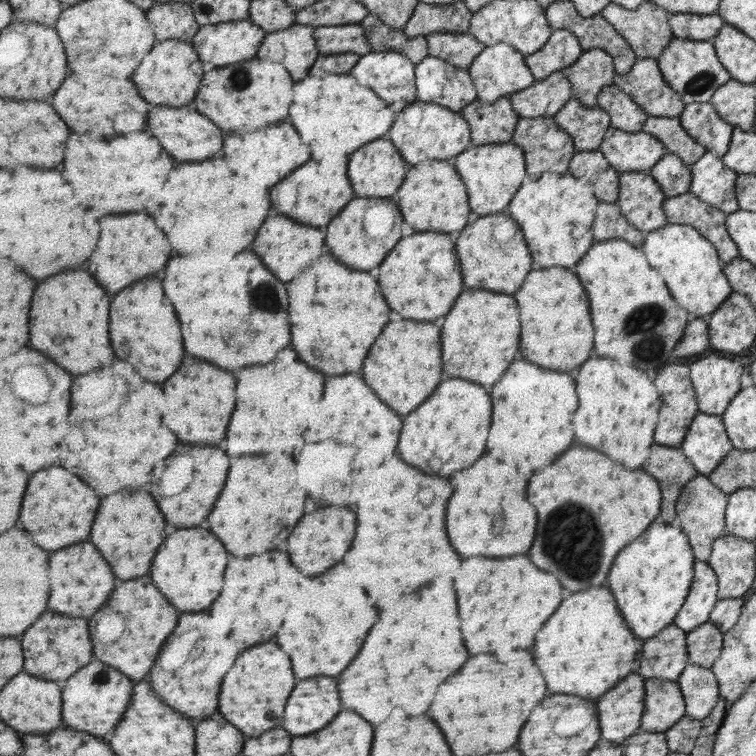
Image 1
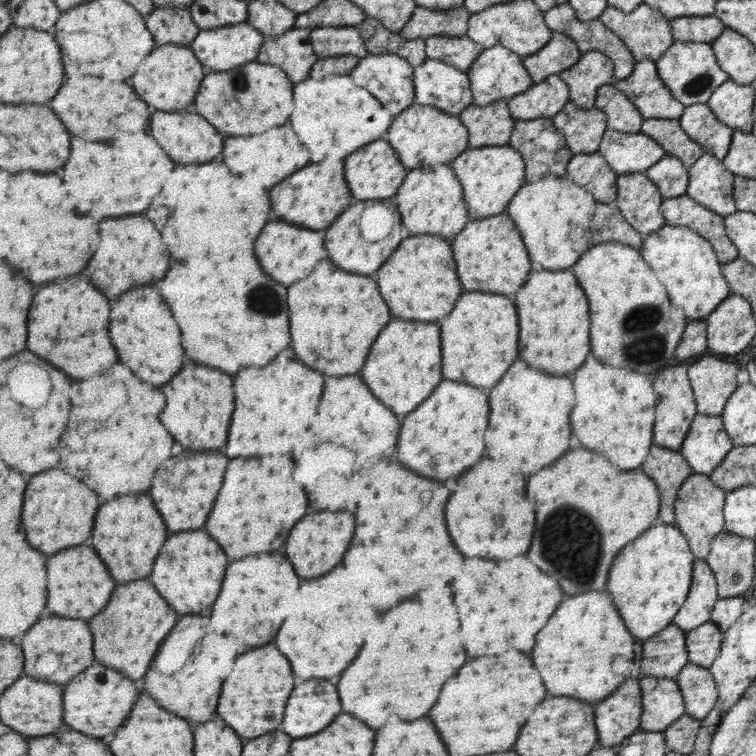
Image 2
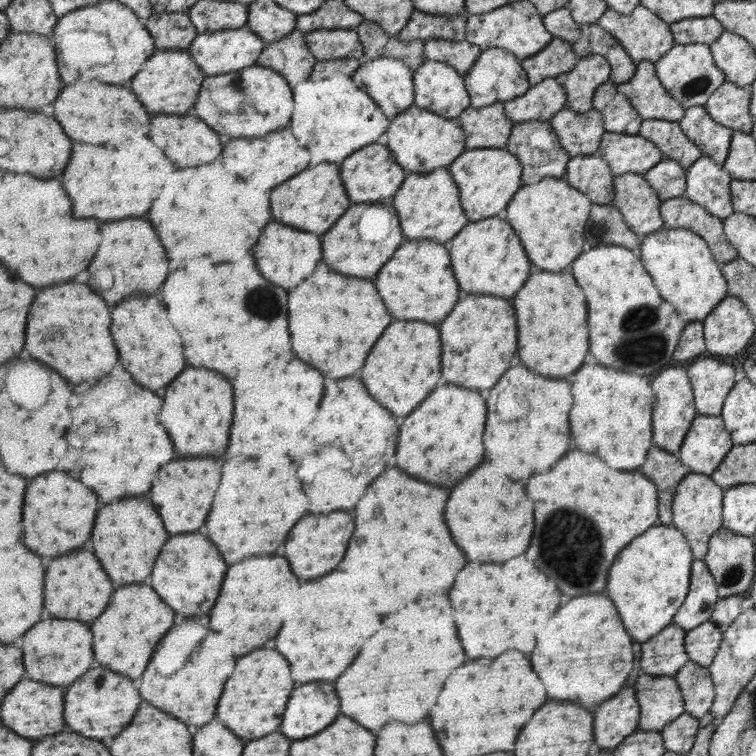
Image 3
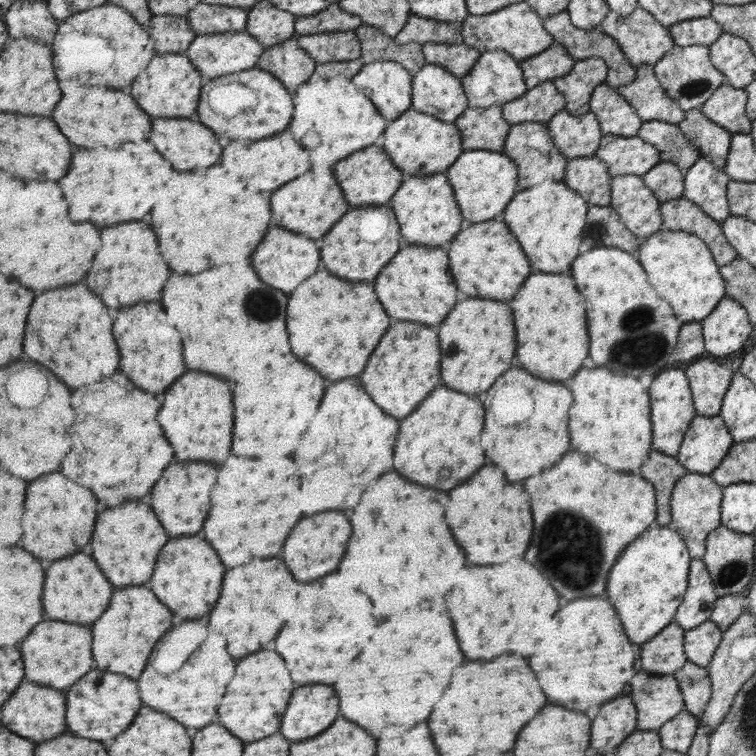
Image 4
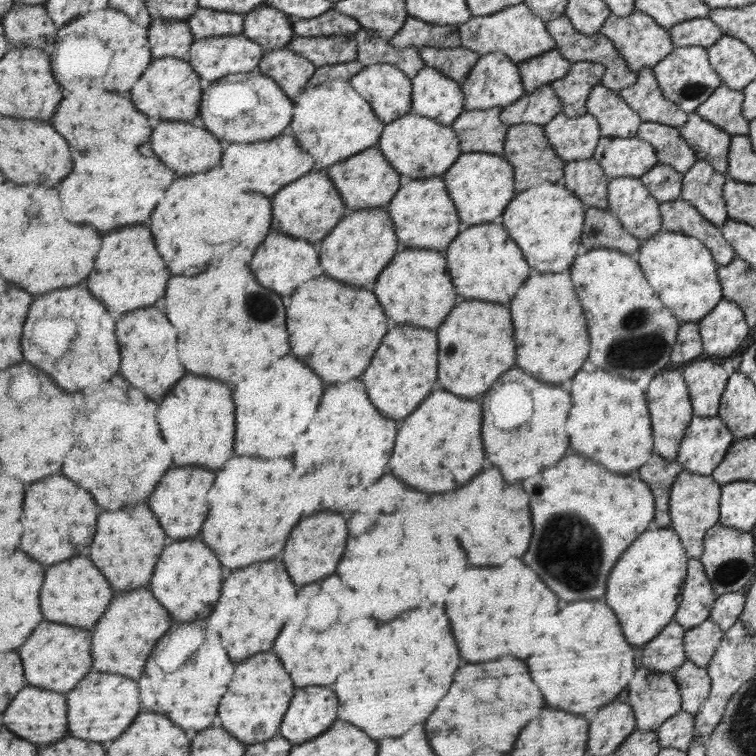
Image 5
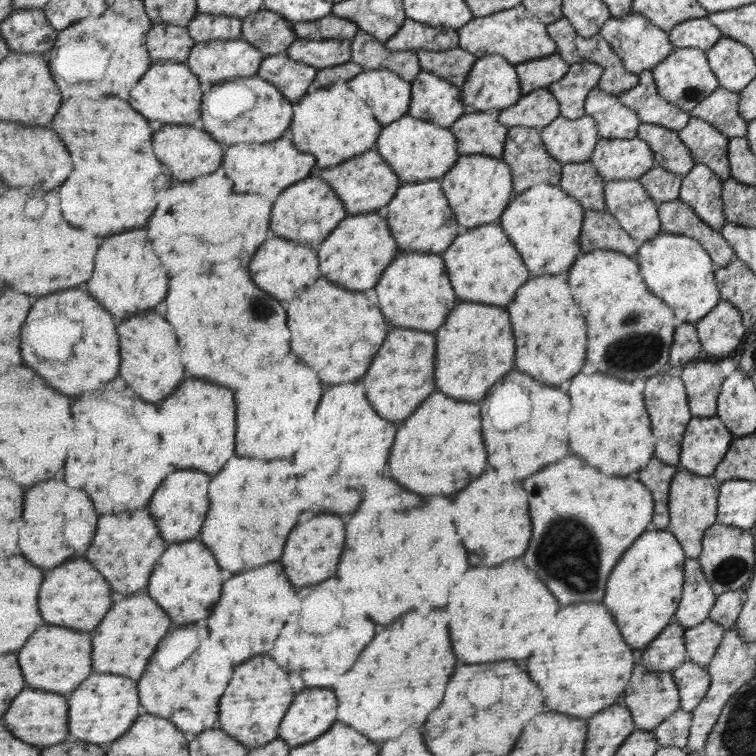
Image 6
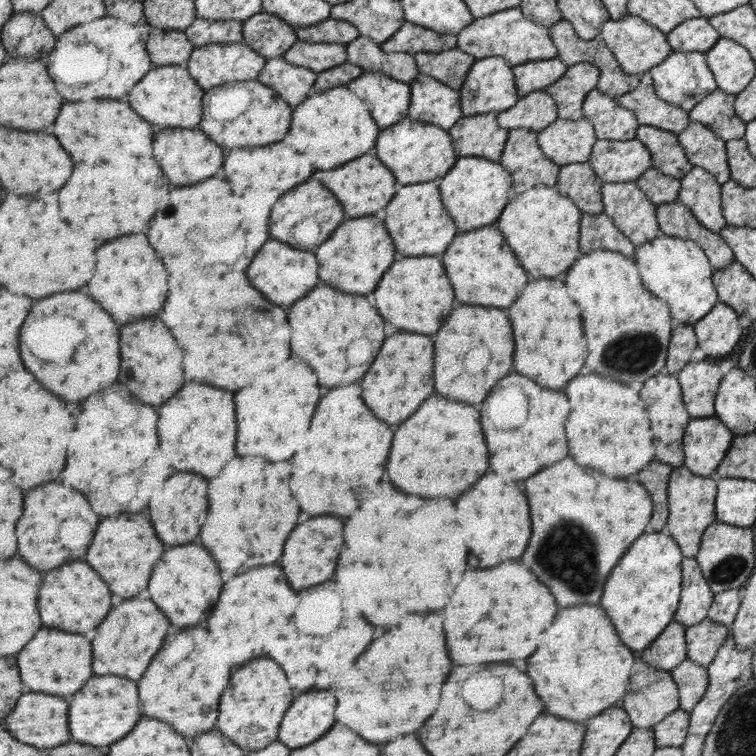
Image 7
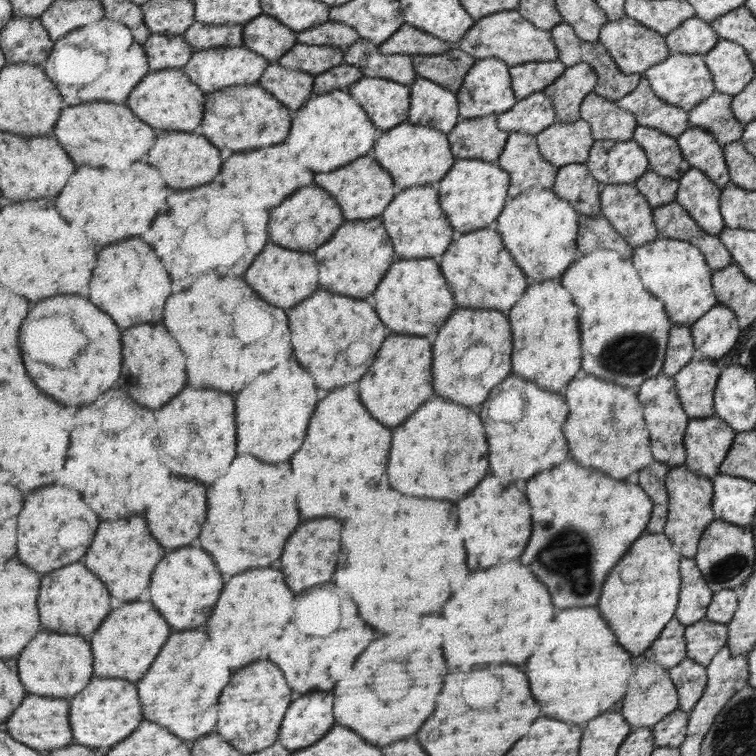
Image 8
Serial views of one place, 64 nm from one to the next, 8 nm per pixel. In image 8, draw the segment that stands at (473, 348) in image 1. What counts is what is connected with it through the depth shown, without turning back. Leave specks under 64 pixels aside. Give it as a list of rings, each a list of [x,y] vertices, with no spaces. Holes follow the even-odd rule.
[[[461,308],[449,318],[449,322],[441,328],[437,342],[433,344],[433,376],[435,376],[435,390],[443,398],[449,398],[453,402],[461,402],[463,406],[477,406],[483,404],[489,398],[491,390],[503,382],[511,374],[511,354],[513,354],[513,334],[511,334],[511,324],[509,318],[497,310],[471,310],[471,308]],[[472,346],[489,346],[495,350],[495,360],[493,366],[485,372],[481,380],[467,378],[461,370],[463,355]]]

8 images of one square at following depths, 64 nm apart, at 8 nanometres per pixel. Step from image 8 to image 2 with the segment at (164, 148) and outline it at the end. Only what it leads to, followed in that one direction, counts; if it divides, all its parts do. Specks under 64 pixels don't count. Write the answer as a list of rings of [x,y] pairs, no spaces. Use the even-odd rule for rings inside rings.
[[[167,110],[155,111],[155,116],[151,120],[151,132],[155,140],[165,148],[165,152],[181,164],[205,164],[211,162],[217,154],[223,152],[225,140],[217,132],[215,126],[211,126],[204,116],[199,113],[192,114],[188,111],[169,112]]]

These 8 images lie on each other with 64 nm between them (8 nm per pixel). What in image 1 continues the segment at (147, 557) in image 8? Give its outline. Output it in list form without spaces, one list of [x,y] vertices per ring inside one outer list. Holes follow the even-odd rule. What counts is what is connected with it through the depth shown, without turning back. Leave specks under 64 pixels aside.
[[[117,492],[101,504],[91,540],[109,558],[109,564],[117,570],[117,578],[133,580],[151,570],[157,550],[165,542],[165,516],[149,492]]]

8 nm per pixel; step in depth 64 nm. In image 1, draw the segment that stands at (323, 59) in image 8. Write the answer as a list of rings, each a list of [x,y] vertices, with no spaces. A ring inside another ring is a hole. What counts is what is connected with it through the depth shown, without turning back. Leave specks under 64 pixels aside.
[[[359,23],[316,27],[314,35],[320,54],[366,55],[373,51],[367,31]]]

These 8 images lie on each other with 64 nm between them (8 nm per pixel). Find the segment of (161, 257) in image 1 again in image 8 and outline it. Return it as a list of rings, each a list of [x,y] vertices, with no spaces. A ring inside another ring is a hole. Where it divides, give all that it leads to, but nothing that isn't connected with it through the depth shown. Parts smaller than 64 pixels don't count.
[[[137,238],[109,246],[99,254],[97,274],[93,276],[89,298],[93,298],[93,302],[97,300],[101,310],[109,310],[109,314],[113,314],[113,320],[121,326],[121,332],[137,324],[161,322],[171,294],[171,276],[147,242]]]

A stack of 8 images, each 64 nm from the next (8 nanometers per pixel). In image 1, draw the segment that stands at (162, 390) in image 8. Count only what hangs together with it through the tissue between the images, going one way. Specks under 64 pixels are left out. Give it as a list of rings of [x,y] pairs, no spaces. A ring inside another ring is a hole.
[[[153,280],[128,286],[113,298],[109,306],[109,340],[111,347],[115,348],[117,358],[121,360],[129,362],[128,353],[135,352],[131,354],[131,364],[137,366],[141,376],[151,382],[169,380],[185,358],[181,322],[175,314],[173,304],[165,298],[163,284],[153,284]]]

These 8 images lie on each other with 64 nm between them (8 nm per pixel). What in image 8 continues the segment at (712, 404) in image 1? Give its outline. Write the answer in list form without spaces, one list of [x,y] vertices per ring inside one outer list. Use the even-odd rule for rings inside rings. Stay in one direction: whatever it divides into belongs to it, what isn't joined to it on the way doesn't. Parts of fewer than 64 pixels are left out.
[[[690,360],[672,377],[681,408],[689,418],[714,414],[712,394],[719,374],[719,367],[709,361]]]

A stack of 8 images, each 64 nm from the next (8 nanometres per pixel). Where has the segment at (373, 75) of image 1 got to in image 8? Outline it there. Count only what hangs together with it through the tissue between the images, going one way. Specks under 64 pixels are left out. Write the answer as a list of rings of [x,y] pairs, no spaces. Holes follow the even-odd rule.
[[[364,76],[349,92],[372,117],[380,133],[406,122],[412,104],[411,88],[387,78]]]

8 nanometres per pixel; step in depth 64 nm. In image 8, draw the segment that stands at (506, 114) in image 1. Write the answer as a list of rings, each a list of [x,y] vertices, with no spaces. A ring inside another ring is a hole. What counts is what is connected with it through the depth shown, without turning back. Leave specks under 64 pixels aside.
[[[490,114],[483,118],[460,120],[448,134],[448,139],[457,159],[484,159],[497,163],[508,144],[509,135],[509,131],[498,126],[498,114]]]

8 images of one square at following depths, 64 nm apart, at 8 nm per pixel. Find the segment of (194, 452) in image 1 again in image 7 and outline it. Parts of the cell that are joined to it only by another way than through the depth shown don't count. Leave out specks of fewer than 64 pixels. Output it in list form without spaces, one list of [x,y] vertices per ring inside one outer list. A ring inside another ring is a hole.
[[[175,471],[173,476],[169,476],[165,486],[153,494],[153,498],[149,500],[149,506],[141,510],[149,511],[153,518],[153,526],[157,526],[157,536],[165,544],[171,544],[171,546],[187,544],[187,542],[193,542],[201,534],[201,528],[203,528],[203,524],[207,520],[207,512],[209,512],[209,500],[207,500],[209,486],[207,484],[209,482],[203,476]]]

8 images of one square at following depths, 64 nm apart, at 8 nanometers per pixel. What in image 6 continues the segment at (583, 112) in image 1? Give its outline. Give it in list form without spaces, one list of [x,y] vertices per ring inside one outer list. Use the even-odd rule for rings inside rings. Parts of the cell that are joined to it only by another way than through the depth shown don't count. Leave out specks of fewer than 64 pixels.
[[[587,114],[577,120],[561,115],[542,128],[541,133],[549,154],[565,165],[592,160],[601,139],[596,118]]]

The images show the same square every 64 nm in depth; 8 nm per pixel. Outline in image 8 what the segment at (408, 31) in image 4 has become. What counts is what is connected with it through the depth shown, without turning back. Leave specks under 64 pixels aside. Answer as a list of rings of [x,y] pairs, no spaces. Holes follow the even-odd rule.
[[[405,23],[401,28],[379,45],[385,54],[445,54],[453,48],[457,48],[454,42],[445,42],[436,35],[419,30],[412,24]]]

